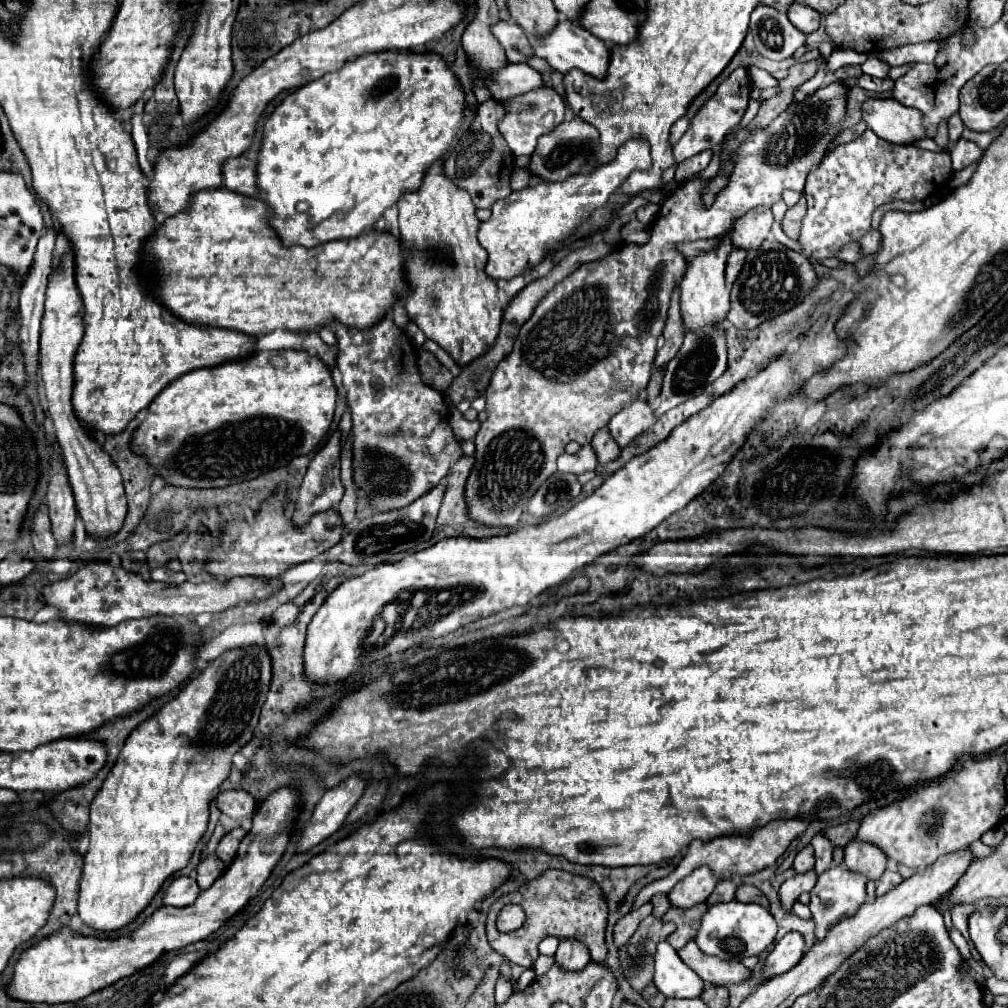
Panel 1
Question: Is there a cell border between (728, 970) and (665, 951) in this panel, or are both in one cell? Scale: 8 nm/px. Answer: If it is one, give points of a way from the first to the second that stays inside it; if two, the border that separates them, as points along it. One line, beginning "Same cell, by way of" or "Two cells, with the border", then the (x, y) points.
Two cells, with the border (678, 952), (679, 957), (706, 984)

